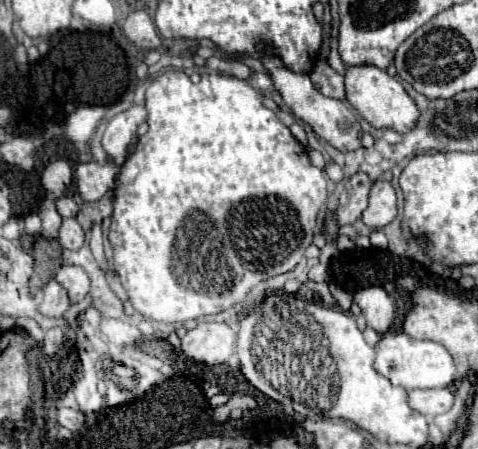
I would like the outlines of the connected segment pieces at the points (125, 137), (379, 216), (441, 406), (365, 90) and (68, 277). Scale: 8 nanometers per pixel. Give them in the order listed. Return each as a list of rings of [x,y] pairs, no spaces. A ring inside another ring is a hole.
[[[132,105],[130,109],[114,115],[104,131],[102,145],[106,153],[114,159],[116,165],[122,165],[126,159],[128,145],[132,141],[132,135],[136,133],[138,125],[146,121],[146,107],[144,105]]]
[[[374,181],[370,189],[368,207],[362,213],[362,221],[372,229],[386,227],[396,217],[396,191],[388,181]]]
[[[414,389],[408,391],[408,401],[410,407],[418,413],[434,417],[446,413],[452,407],[454,395],[450,393],[450,389]]]
[[[350,65],[344,71],[344,87],[346,87],[346,101],[376,129],[394,129],[394,131],[408,131],[420,117],[416,103],[408,97],[402,83],[388,75],[386,71],[374,65]]]
[[[62,265],[56,273],[56,281],[66,287],[72,303],[80,301],[90,291],[90,277],[78,265]]]

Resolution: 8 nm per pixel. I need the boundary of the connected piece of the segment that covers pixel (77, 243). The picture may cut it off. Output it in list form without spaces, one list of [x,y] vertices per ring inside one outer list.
[[[74,217],[62,219],[58,241],[64,249],[74,249],[74,251],[84,245],[84,231],[82,231],[80,223]]]

